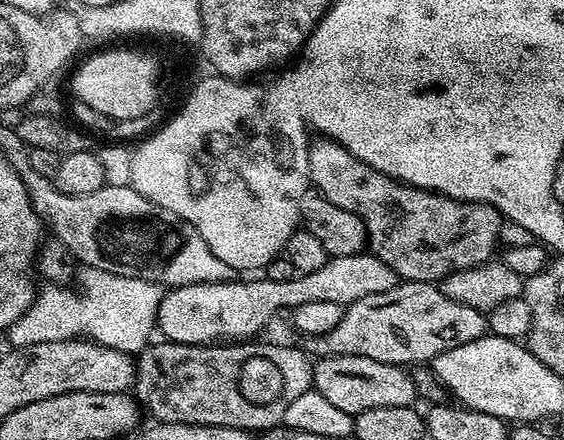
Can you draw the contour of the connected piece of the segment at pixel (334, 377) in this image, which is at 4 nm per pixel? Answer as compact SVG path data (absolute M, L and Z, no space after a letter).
M328 355L314 363L313 390L325 397L336 409L356 416L364 409L380 409L380 405L409 407L415 402L416 388L413 376L399 364L372 361L372 357L355 355Z

